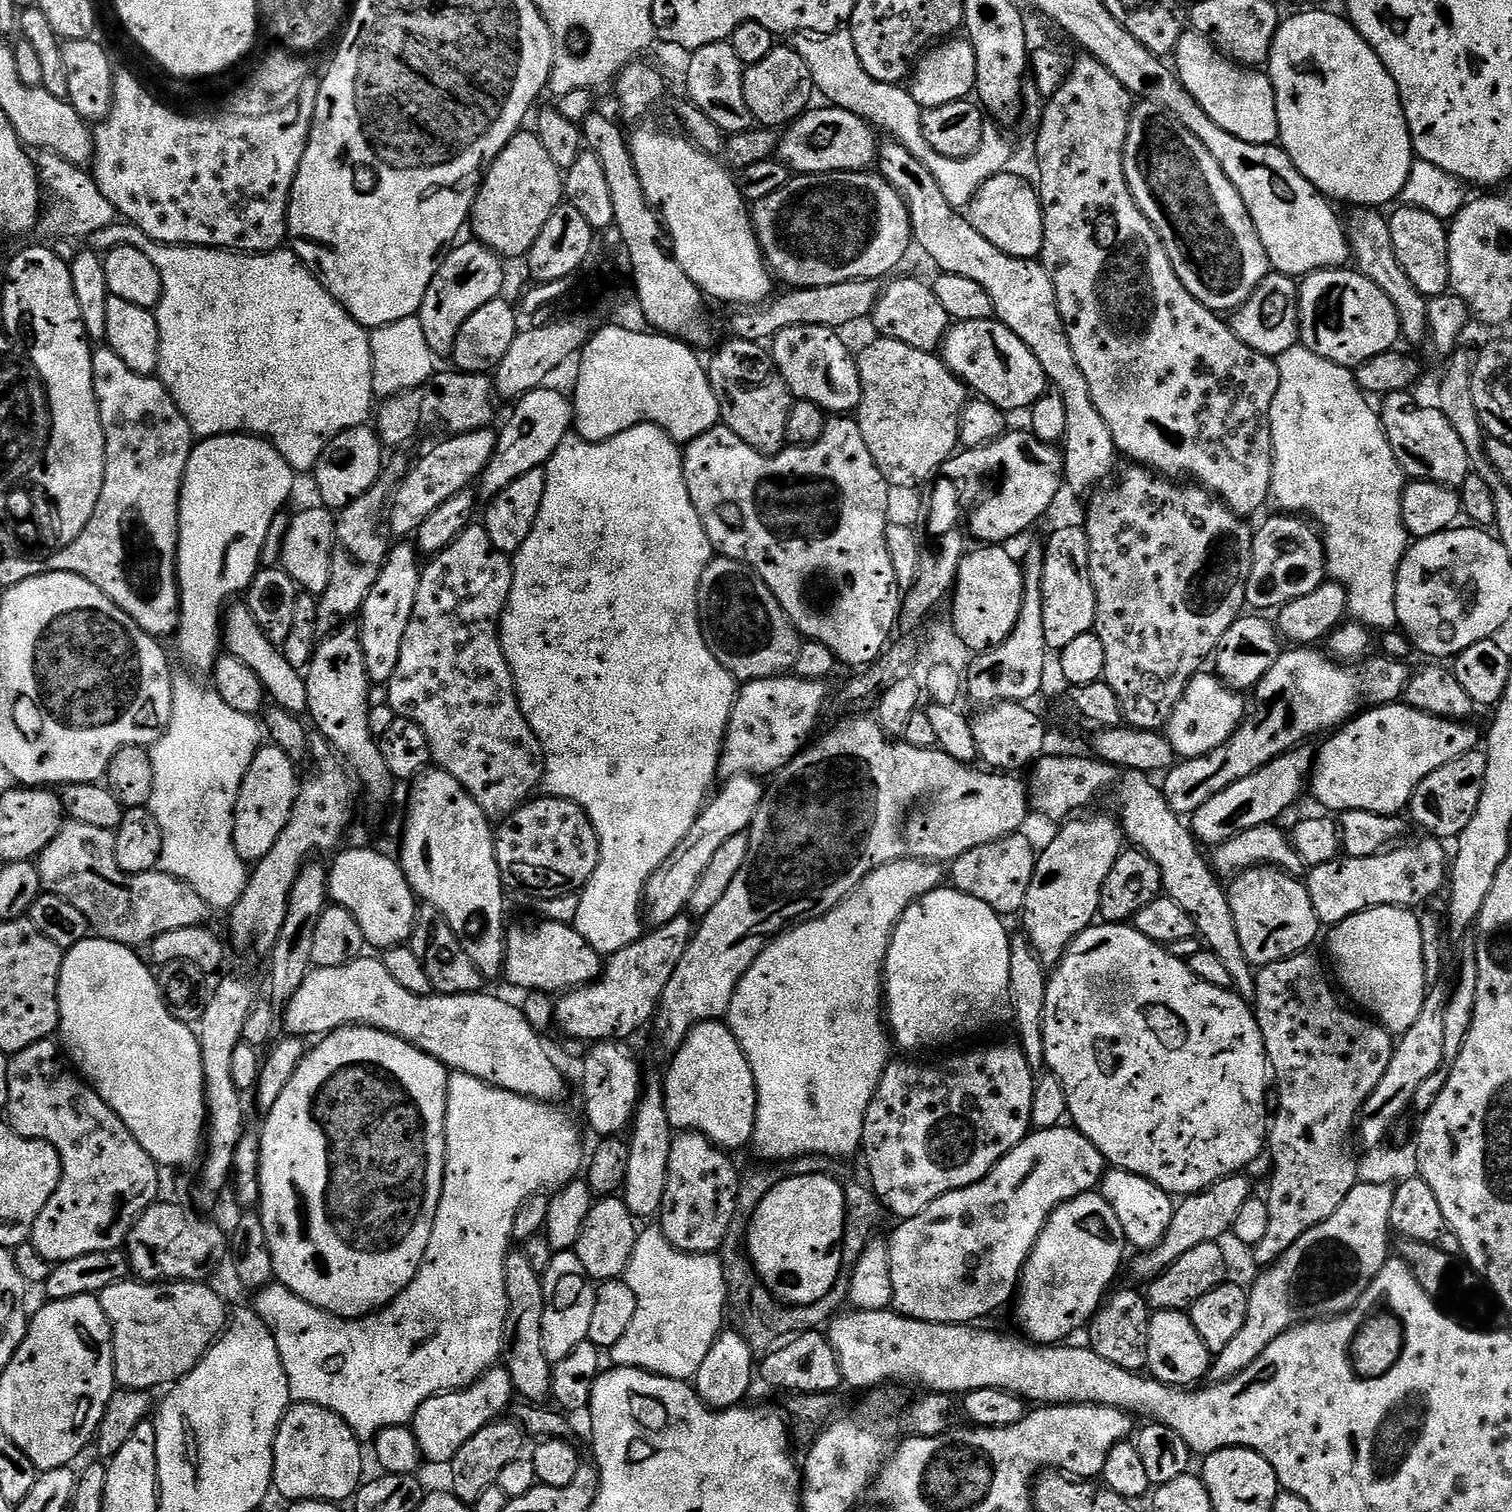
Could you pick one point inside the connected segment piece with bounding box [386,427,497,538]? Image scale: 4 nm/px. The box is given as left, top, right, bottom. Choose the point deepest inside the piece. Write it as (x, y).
(456, 464)

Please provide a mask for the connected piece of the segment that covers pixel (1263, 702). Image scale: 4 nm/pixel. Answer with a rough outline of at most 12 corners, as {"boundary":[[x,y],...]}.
{"boundary":[[1281,651],[1239,730],[1168,769],[1191,817],[1226,786],[1365,706],[1397,703],[1412,673],[1377,655],[1345,666]]}

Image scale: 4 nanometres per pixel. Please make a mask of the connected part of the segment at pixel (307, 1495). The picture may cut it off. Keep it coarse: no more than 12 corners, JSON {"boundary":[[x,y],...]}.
{"boundary":[[293,1403],[272,1447],[288,1502],[351,1501],[360,1437],[329,1408]]}

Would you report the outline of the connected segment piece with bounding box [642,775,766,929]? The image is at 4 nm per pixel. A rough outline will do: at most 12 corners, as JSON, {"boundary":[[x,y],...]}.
{"boundary":[[729,776],[650,874],[649,929],[682,915],[710,858],[743,836],[766,791]]}

